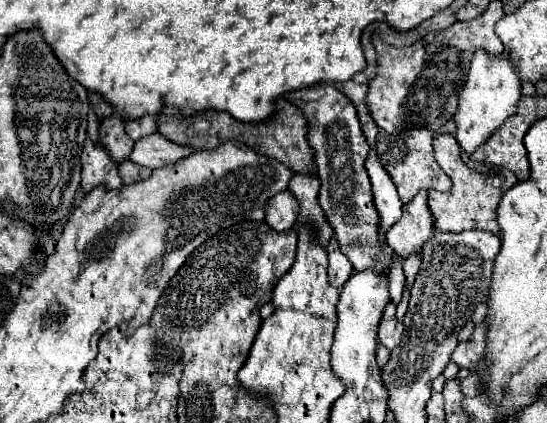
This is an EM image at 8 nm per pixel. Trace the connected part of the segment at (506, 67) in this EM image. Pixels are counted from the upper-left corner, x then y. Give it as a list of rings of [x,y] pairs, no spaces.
[[[476,51],[470,73],[466,79],[466,85],[458,97],[458,111],[454,115],[456,121],[456,133],[458,145],[472,153],[476,147],[480,147],[494,131],[500,129],[500,125],[514,115],[514,109],[520,101],[520,77],[510,61],[510,55],[502,53],[500,57],[486,57],[484,51]]]

